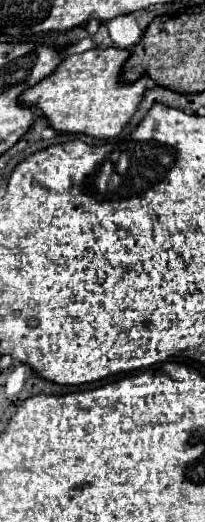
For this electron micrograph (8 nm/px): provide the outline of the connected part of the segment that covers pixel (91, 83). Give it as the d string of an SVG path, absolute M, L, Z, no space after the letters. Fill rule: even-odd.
M91 48L83 54L67 56L61 66L39 84L21 92L19 102L23 106L37 106L41 108L43 116L47 118L49 126L57 132L73 132L73 134L87 134L97 140L111 140L115 138L135 114L145 84L149 78L139 78L133 84L119 82L121 68L129 58L127 50L119 48Z

